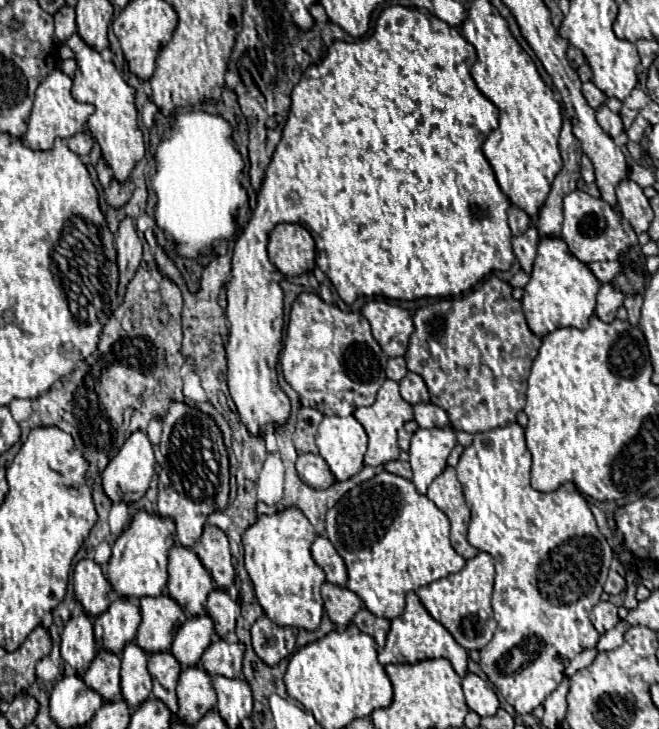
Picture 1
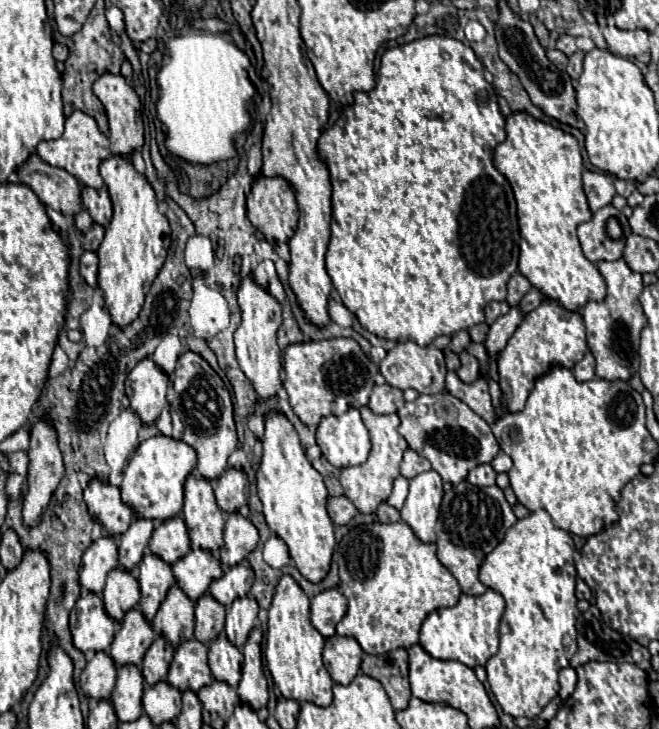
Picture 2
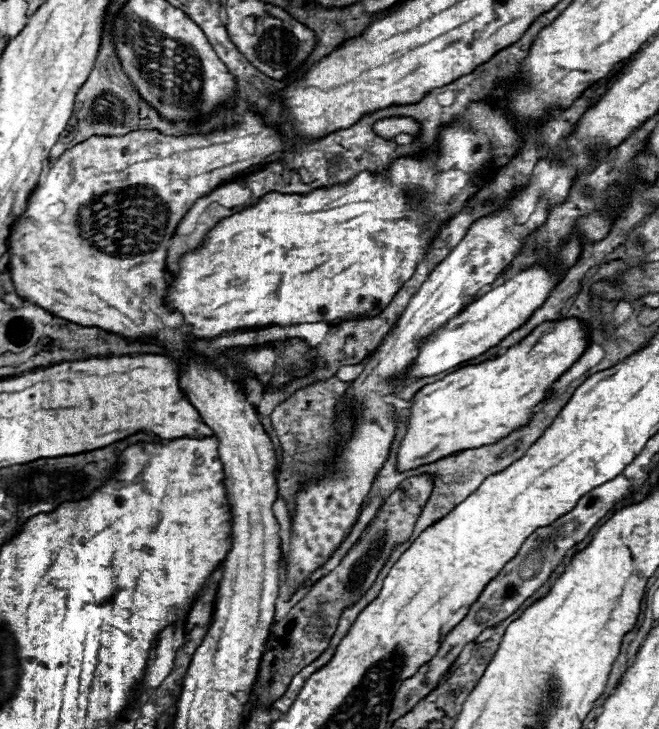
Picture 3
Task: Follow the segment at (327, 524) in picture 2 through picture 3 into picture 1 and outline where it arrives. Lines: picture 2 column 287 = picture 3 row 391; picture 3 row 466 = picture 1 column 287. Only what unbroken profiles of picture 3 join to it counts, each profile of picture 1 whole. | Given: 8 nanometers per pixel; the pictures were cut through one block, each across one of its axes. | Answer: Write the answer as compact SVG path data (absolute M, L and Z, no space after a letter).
M388 6L380 12L374 32L356 42L342 42L334 40L332 46L326 50L324 58L320 64L310 64L304 72L300 82L292 90L292 106L290 114L286 120L286 126L282 130L282 138L274 150L272 162L266 168L262 188L258 194L258 204L252 212L252 218L242 232L242 236L236 240L234 246L234 256L232 256L232 278L226 284L228 290L228 306L226 306L226 318L230 322L230 340L226 344L226 354L228 354L228 388L230 396L242 416L242 422L252 434L260 434L264 426L270 422L274 426L284 424L288 414L290 414L290 400L282 392L276 376L276 364L278 364L278 354L282 350L282 308L284 308L284 292L278 282L272 280L274 264L268 260L266 254L266 244L268 236L274 230L276 224L280 222L294 222L302 224L308 228L312 234L318 254L316 254L316 264L322 272L328 274L332 280L338 296L346 302L352 304L358 296L384 296L392 300L414 300L414 298L424 298L424 296L456 296L466 290L470 290L474 284L478 284L486 274L492 270L510 270L510 264L514 262L514 252L512 252L512 234L508 228L508 208L510 200L508 196L500 190L494 170L488 164L482 144L488 138L492 130L498 128L498 108L478 90L470 76L470 68L476 62L476 50L474 46L460 34L460 28L450 26L436 18L432 12L418 10L418 8L404 8L404 6Z

